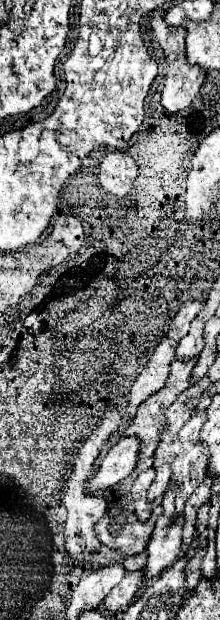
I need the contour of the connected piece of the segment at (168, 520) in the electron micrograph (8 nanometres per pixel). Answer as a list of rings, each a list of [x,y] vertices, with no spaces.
[[[169,489],[163,497],[163,515],[159,517],[155,531],[151,535],[147,547],[147,567],[145,567],[145,581],[151,581],[155,575],[163,573],[171,567],[179,553],[181,553],[181,525],[183,519],[175,521],[175,489]]]

